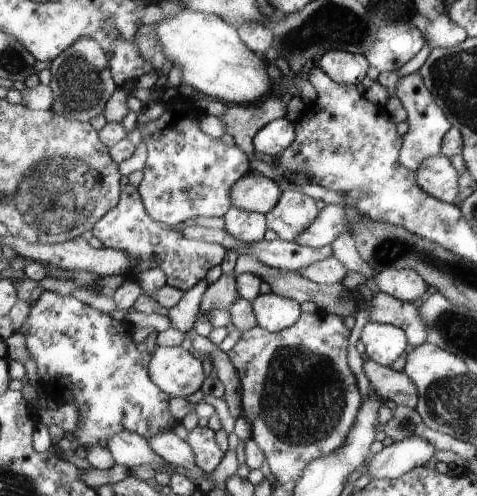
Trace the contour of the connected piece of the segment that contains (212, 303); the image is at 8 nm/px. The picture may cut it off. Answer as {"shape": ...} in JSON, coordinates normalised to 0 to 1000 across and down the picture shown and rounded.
{"shape":[[[491,552],[465,554],[453,569],[436,575],[419,607],[421,631],[432,635],[451,621],[480,625],[501,599],[493,560]]]}

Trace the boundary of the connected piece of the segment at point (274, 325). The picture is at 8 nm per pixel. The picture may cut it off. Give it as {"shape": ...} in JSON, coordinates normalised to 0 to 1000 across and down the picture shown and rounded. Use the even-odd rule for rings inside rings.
{"shape":[[[570,587],[543,593],[526,609],[541,657],[581,671],[612,659],[631,641],[629,611]]]}

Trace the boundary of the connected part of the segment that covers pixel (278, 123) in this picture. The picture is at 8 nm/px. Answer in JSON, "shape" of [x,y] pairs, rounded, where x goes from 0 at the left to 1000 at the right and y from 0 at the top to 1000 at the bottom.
{"shape":[[[591,236],[568,242],[556,250],[528,280],[535,302],[562,310],[562,315],[579,315],[597,298],[604,298],[618,280],[618,248]]]}

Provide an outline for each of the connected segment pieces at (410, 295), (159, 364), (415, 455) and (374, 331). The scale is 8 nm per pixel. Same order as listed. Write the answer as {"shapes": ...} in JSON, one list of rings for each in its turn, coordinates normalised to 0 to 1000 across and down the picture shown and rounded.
{"shapes":[[[[809,538],[782,556],[780,577],[826,601],[868,609],[899,585],[899,573],[864,542]]],[[[327,698],[312,726],[312,756],[358,800],[390,802],[419,786],[428,746],[415,722],[377,700]]],[[[881,877],[853,879],[826,889],[797,911],[778,915],[776,935],[765,954],[780,966],[828,966],[857,948],[885,942],[893,931],[908,931],[914,901]]],[[[771,647],[757,669],[767,718],[792,734],[818,740],[857,696],[849,663],[824,653]]]]}

